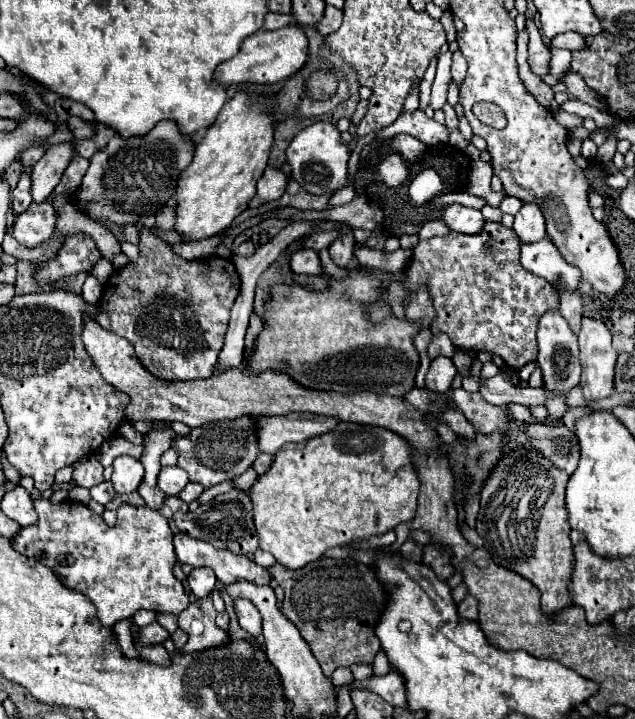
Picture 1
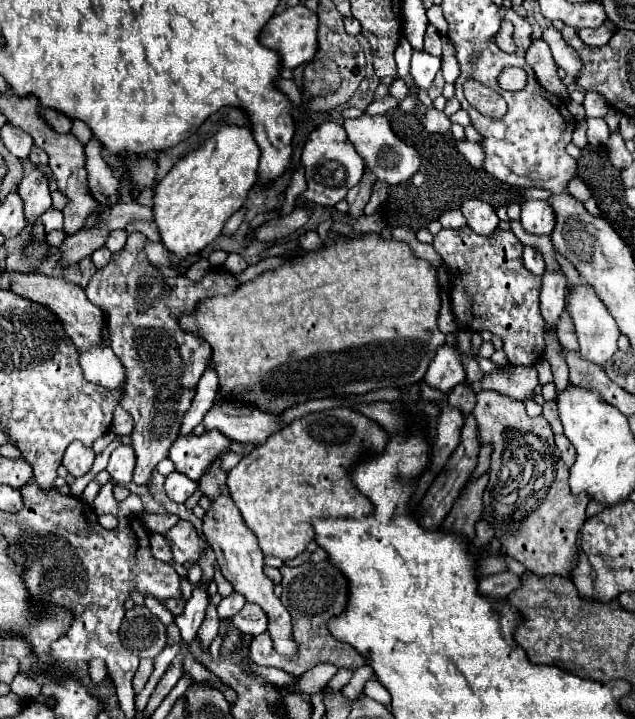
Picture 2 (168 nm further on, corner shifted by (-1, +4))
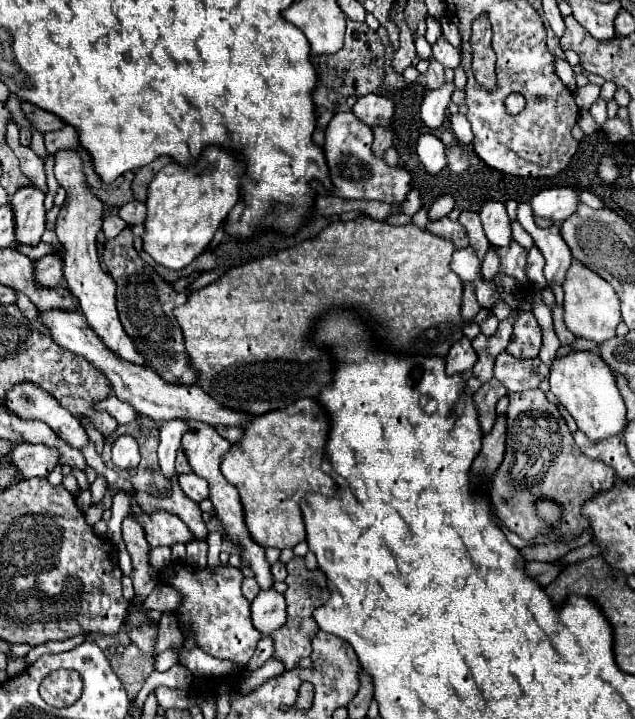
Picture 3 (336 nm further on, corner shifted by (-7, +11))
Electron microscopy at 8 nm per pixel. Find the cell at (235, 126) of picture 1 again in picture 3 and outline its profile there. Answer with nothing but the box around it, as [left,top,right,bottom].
[143,147,243,271]

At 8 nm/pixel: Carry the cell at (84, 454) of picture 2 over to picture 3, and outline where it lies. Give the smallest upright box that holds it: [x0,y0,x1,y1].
[5,383,89,449]

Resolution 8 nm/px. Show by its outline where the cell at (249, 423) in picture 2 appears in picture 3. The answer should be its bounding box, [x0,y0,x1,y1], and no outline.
[41,309,251,425]

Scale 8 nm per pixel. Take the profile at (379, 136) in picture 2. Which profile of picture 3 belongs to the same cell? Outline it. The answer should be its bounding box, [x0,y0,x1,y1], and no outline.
[353,93,393,127]

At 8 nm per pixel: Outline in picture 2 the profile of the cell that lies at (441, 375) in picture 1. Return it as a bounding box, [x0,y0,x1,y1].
[425,344,465,392]

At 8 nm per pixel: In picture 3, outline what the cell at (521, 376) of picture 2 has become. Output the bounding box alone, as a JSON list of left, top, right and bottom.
[495,353,549,391]

